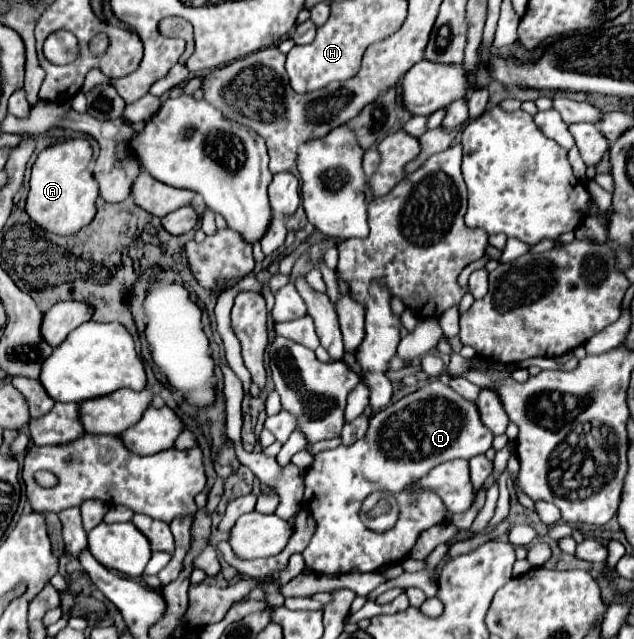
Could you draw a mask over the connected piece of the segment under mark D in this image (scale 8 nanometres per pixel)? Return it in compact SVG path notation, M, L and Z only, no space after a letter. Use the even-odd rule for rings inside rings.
M431 377L421 389L403 397L401 401L381 409L377 415L371 417L367 435L363 439L355 441L351 447L339 445L331 451L317 453L311 469L305 471L305 493L311 493L311 499L305 505L317 521L317 531L311 543L307 545L307 549L303 551L305 565L315 573L325 573L325 575L343 575L353 571L373 573L373 571L379 571L381 567L397 565L409 555L417 537L423 531L427 531L433 525L449 521L449 511L439 499L439 495L431 489L413 491L411 489L413 483L423 479L433 467L445 461L471 459L475 455L485 453L491 447L491 443L493 443L493 433L487 431L487 427L483 427L477 405L457 395L449 385L443 385L437 377ZM377 491L391 493L399 505L397 523L383 533L375 533L367 529L367 525L359 517L359 509L363 501Z

